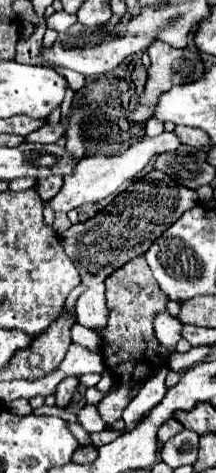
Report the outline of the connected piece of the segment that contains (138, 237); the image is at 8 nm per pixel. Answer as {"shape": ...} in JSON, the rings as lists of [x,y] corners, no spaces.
{"shape":[[[168,176],[164,182],[144,178],[132,182],[122,194],[118,194],[106,210],[100,210],[94,218],[70,226],[62,236],[62,248],[80,272],[86,290],[76,300],[78,322],[86,328],[100,328],[106,324],[106,300],[104,278],[124,266],[128,260],[144,254],[150,242],[162,234],[172,222],[176,222],[186,210],[198,204],[198,194],[186,186],[172,182]]]}

